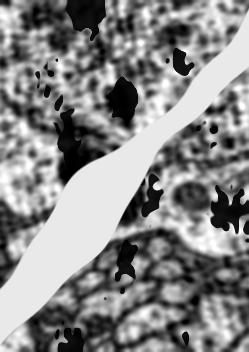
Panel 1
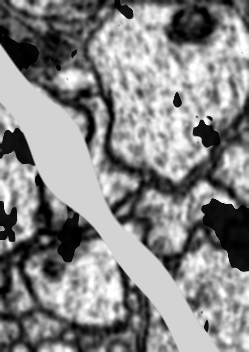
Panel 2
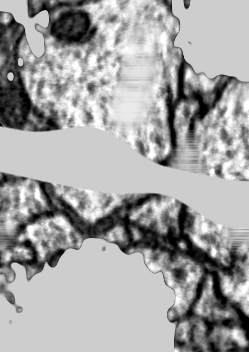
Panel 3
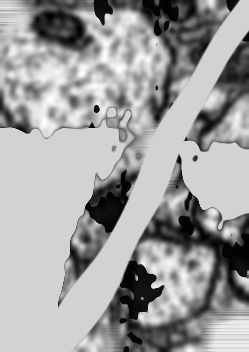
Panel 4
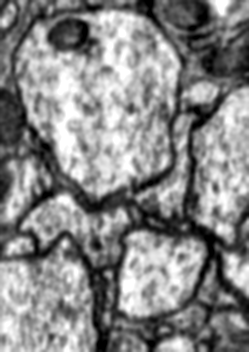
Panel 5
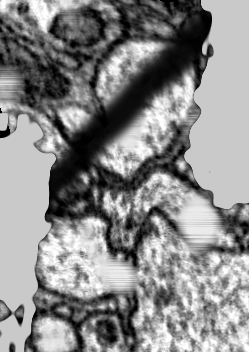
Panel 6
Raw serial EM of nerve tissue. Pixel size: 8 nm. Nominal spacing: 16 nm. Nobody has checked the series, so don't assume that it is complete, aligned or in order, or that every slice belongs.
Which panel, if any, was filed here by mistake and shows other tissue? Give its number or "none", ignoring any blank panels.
1

